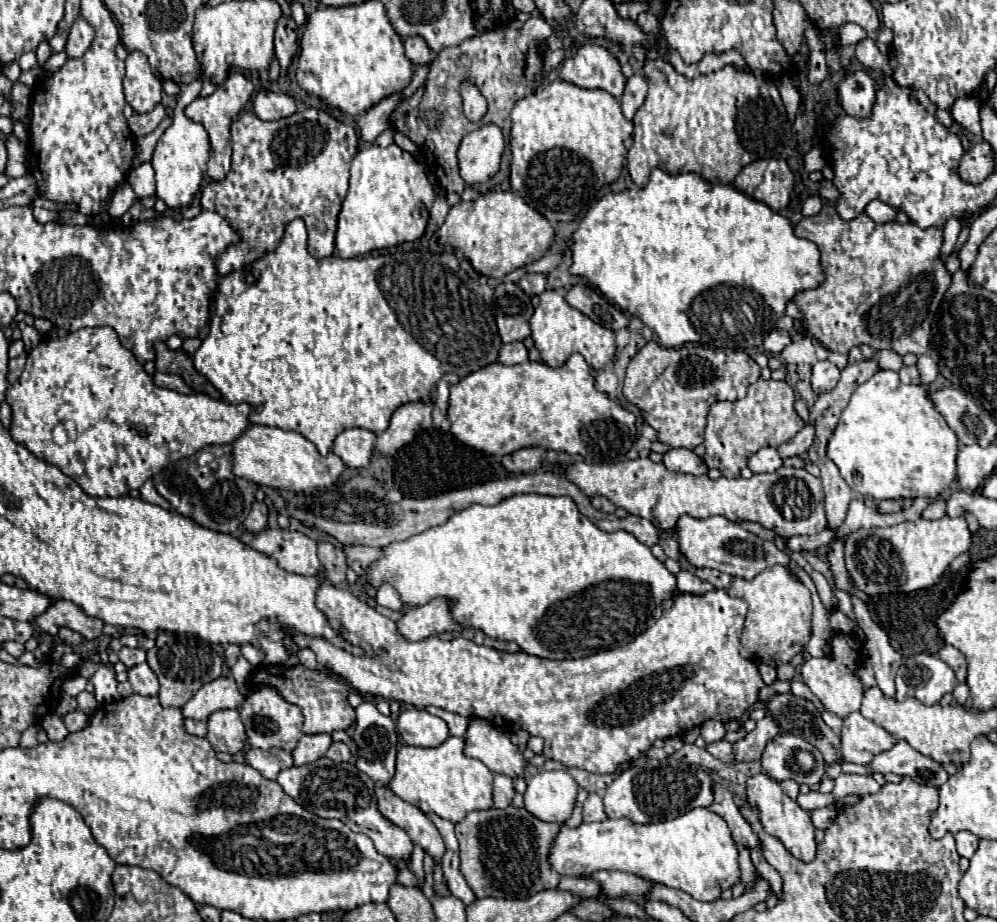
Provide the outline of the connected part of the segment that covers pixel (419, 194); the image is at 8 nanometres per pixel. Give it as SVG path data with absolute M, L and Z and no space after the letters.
M363 144L351 162L349 192L339 212L335 234L335 250L339 258L355 258L371 250L413 242L423 236L435 190L431 186L424 164L397 144L381 148Z

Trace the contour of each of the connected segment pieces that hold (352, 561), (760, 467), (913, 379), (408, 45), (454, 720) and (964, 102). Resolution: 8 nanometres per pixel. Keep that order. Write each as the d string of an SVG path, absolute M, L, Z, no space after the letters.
M341 546L345 558L347 558L347 566L351 566L359 576L363 574L363 570L375 562L381 556L379 548L369 548L369 546Z
M763 448L757 454L753 454L749 458L749 468L753 470L753 474L763 474L763 472L775 472L779 470L779 466L783 464L783 460L779 458L775 448Z
M903 366L901 370L899 370L899 376L901 376L901 380L905 382L905 384L919 384L921 380L919 380L919 370L917 370L917 366L911 366L911 368L907 368L907 366Z
M411 36L411 38L405 38L403 40L403 46L405 46L405 54L407 58L411 60L411 64L417 68L417 66L427 66L433 58L431 50L427 48L427 44L423 42L423 38L419 36Z
M429 706L427 710L429 710L433 716L439 716L439 718L443 718L443 720L447 722L447 726L449 726L449 732L451 732L453 736L463 736L463 734L465 734L465 728L467 728L467 722L469 722L469 718L465 718L465 716L461 716L461 714L451 714L451 712L447 712L447 710L433 708L433 706Z
M973 96L959 98L953 108L951 116L955 122L959 122L963 128L967 128L971 134L981 134L981 120L979 120L979 102Z

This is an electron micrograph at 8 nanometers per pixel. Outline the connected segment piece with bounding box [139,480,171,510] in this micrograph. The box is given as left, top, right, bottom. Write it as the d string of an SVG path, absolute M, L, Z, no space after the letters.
M147 480L147 482L139 488L139 494L141 494L141 498L143 498L145 502L157 504L157 506L161 506L161 508L165 508L165 510L171 510L171 504L169 504L163 496L157 494L157 490L155 490L155 486L153 486L151 480Z

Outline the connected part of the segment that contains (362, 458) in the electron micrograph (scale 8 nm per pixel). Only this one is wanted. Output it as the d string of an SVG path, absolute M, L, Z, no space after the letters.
M363 428L343 430L333 442L333 454L337 454L349 468L367 468L375 450L375 434Z

